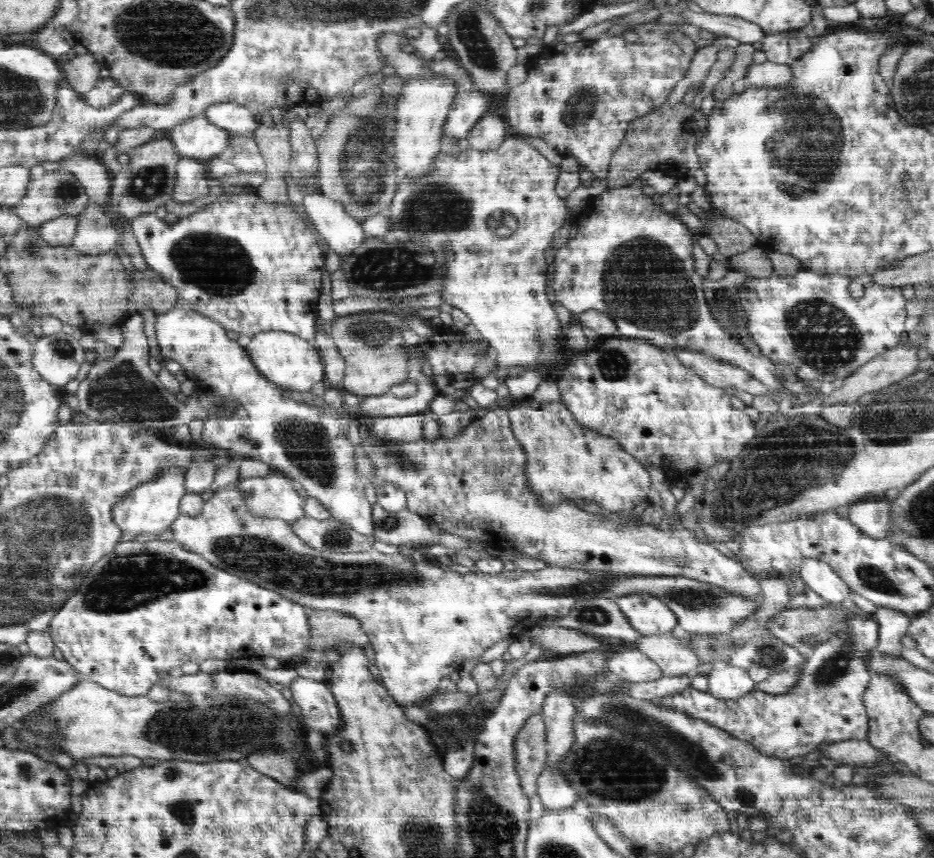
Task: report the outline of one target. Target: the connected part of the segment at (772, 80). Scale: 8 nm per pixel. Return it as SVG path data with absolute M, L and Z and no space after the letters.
M764 62L748 68L744 78L746 88L778 87L793 80L793 71L789 64Z

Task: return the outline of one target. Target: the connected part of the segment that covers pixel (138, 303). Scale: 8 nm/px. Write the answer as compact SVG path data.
M136 269L131 281L133 291L130 302L136 312L150 308L157 316L172 310L181 301L178 289L160 277L160 273L154 269Z

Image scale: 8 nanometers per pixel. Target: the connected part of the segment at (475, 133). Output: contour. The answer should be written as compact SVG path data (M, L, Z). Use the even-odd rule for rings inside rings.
M486 114L468 133L469 148L482 152L496 150L506 139L506 123L498 116Z

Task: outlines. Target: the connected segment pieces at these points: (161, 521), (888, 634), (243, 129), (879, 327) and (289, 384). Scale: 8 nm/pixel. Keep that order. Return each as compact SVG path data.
M170 466L160 472L160 476L146 484L140 484L118 500L112 508L114 523L123 531L126 537L137 535L161 535L177 520L180 510L180 499L187 493L184 481L184 468Z
M878 607L874 615L879 628L876 650L880 655L888 655L888 657L904 661L905 659L900 654L903 646L900 638L906 635L911 618L889 607Z
M236 102L211 105L204 114L211 124L220 126L234 135L254 133L260 125L246 108Z
M804 268L788 276L773 273L766 278L749 278L738 287L742 307L747 314L746 331L752 335L763 356L776 364L796 366L798 378L808 378L812 382L822 382L822 378L828 378L828 382L844 380L872 358L902 342L909 315L905 309L908 299L902 295L902 287L870 282L865 286L863 296L853 298L848 289L852 280L853 277L846 275L818 274Z
M269 330L252 335L245 349L256 370L280 388L306 392L317 382L324 381L325 366L312 340L290 332Z

